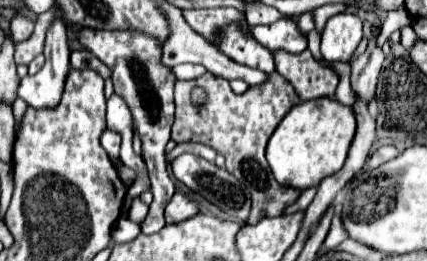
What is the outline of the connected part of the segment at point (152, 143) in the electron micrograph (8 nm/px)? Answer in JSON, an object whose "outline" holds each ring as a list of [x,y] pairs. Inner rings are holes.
{"outline":[[[83,29],[79,33],[79,41],[97,55],[105,65],[113,69],[113,85],[115,93],[121,95],[131,113],[133,113],[133,125],[143,141],[143,159],[149,171],[151,181],[151,193],[153,203],[149,207],[147,219],[141,223],[141,233],[151,235],[165,227],[165,207],[171,201],[175,187],[167,173],[167,161],[165,161],[165,145],[171,139],[171,125],[173,125],[173,85],[175,77],[171,69],[165,69],[161,65],[161,47],[153,37],[145,37],[145,33],[113,33],[113,31],[93,31]]]}

